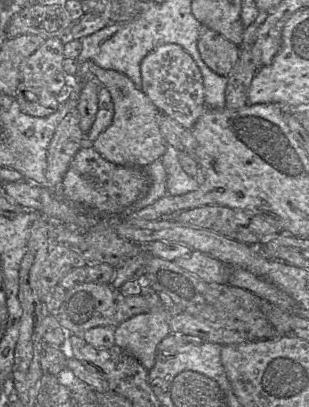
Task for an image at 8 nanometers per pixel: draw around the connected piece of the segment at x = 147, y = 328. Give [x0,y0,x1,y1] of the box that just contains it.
[114,308,174,371]

